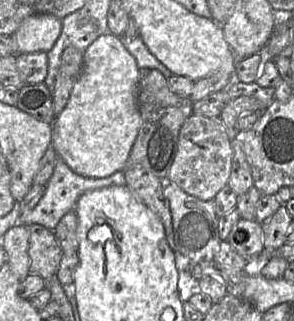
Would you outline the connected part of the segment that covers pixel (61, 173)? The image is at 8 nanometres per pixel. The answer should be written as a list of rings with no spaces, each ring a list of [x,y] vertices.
[[[56,154],[53,172],[47,182],[42,197],[35,207],[30,211],[21,212],[18,217],[18,224],[27,225],[31,223],[43,225],[45,228],[54,231],[58,222],[64,215],[74,210],[79,197],[85,192],[101,189],[109,186],[126,185],[123,171],[117,171],[106,178],[88,178],[73,172],[67,164]]]

